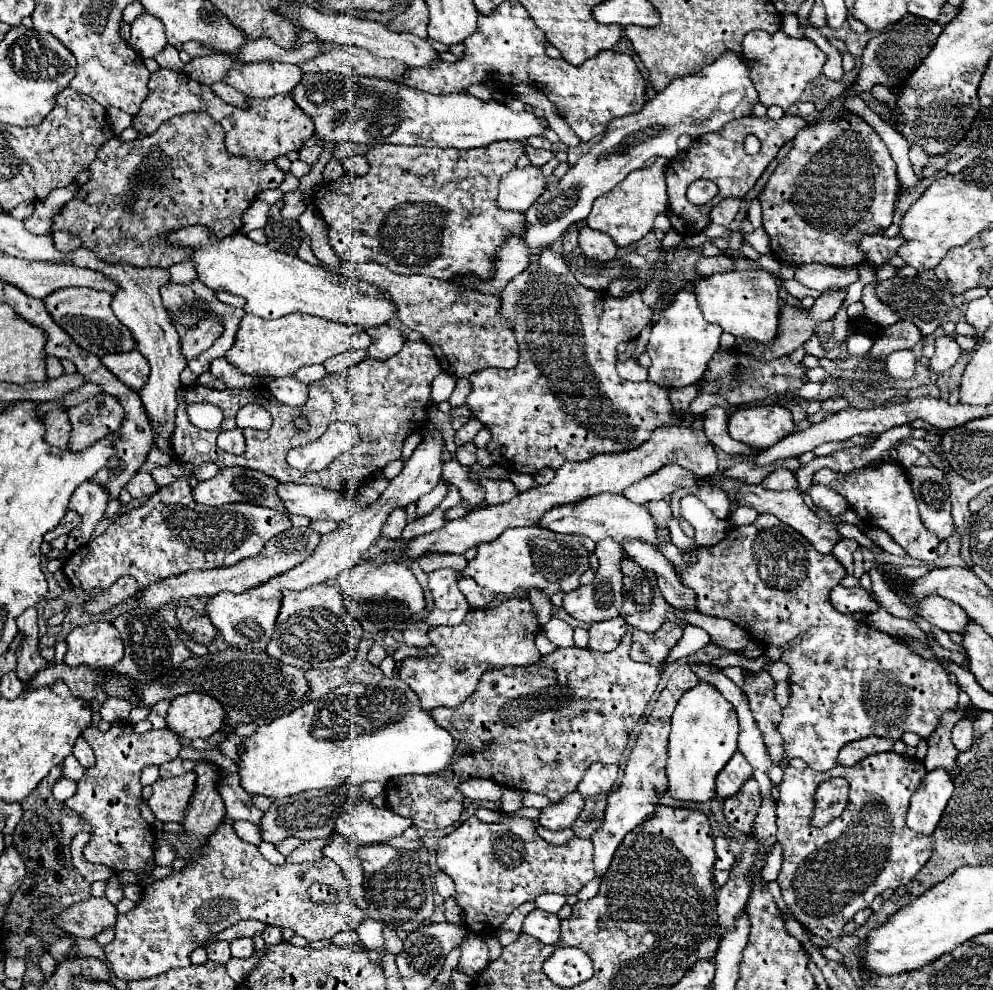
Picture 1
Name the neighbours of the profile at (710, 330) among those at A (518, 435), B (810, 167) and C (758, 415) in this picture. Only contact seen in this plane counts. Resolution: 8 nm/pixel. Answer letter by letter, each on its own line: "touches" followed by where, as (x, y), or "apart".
A: touches (658, 384)
B: apart
C: apart

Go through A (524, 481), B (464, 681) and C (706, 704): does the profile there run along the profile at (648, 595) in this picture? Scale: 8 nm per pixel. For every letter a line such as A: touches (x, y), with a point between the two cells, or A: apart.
A: apart
B: apart
C: apart

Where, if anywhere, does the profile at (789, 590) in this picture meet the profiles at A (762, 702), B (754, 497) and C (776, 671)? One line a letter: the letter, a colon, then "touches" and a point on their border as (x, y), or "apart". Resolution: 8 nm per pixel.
A: touches (782, 738)
B: touches (797, 532)
C: touches (788, 667)

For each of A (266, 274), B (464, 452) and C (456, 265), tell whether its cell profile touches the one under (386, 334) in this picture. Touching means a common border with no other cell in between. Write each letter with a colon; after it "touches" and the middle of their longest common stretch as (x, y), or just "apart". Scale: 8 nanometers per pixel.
A: touches (376, 326)
B: apart
C: apart

